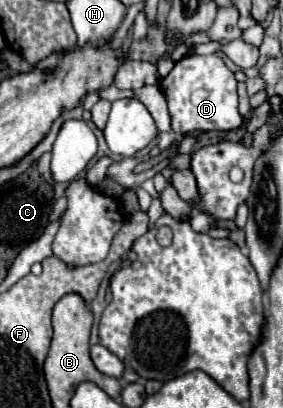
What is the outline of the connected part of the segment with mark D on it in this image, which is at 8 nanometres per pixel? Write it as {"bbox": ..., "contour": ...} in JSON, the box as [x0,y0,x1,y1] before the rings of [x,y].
{"bbox":[160,55,242,135],"contour":[[[186,55],[174,65],[170,75],[160,81],[160,87],[166,95],[172,129],[176,133],[192,135],[204,131],[232,131],[242,125],[234,73],[218,55]]]}

